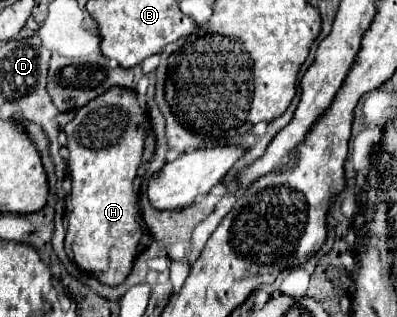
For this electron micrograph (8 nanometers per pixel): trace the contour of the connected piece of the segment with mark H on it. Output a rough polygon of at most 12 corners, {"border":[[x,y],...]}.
{"border":[[113,87],[63,127],[65,251],[105,285],[143,237],[147,113]]}

